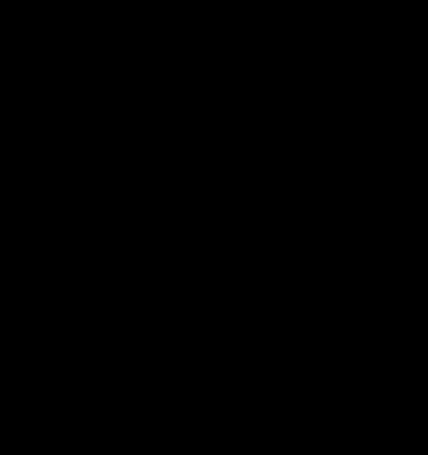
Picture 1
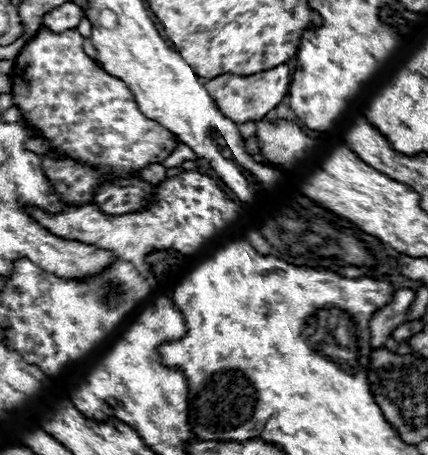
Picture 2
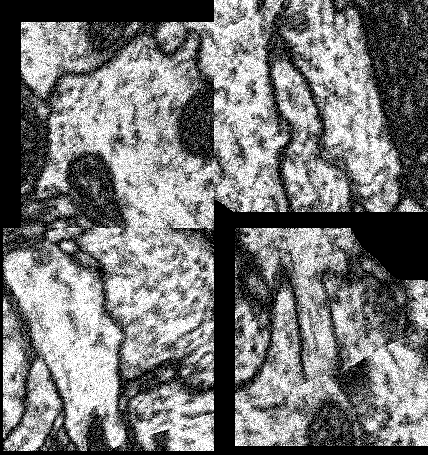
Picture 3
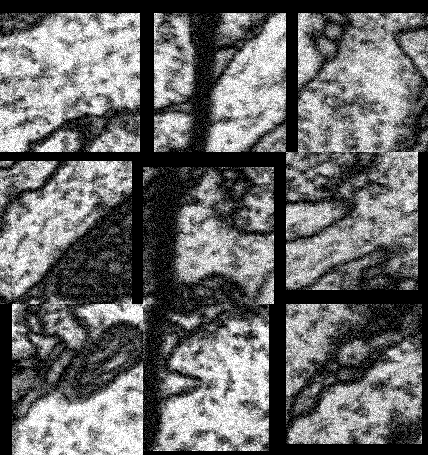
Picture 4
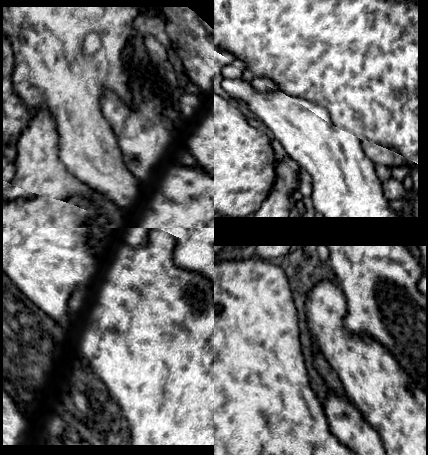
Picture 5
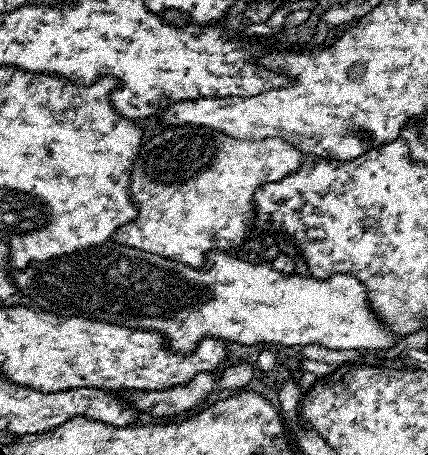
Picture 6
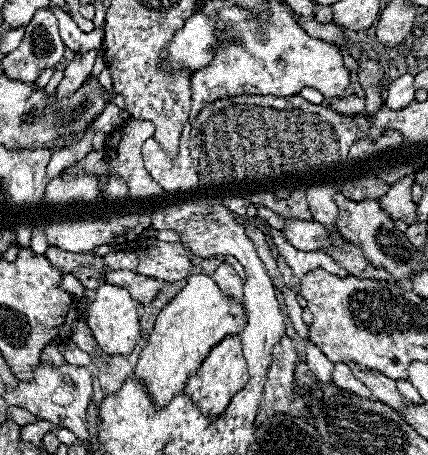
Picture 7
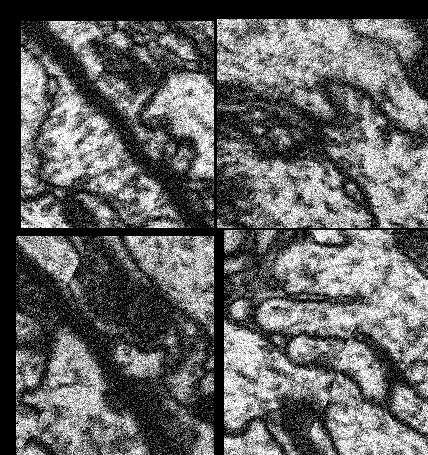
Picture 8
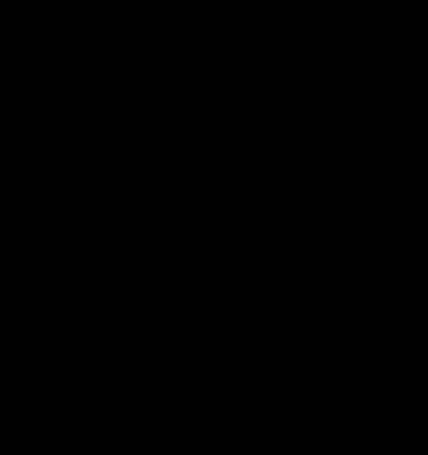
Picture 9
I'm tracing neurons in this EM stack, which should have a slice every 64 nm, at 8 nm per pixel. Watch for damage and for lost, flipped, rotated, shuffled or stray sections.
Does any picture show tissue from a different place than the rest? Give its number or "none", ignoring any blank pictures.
7

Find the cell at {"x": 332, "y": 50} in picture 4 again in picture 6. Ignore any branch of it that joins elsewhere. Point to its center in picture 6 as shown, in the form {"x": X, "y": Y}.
{"x": 418, "y": 339}

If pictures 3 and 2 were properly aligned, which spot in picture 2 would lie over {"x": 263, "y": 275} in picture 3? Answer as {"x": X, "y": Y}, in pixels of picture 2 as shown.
{"x": 56, "y": 196}

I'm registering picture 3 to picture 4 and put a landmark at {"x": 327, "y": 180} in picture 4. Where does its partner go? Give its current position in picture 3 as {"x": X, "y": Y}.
{"x": 261, "y": 303}

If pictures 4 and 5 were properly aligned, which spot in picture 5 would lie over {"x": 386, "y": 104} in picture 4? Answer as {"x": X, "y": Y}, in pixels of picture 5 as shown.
{"x": 316, "y": 18}

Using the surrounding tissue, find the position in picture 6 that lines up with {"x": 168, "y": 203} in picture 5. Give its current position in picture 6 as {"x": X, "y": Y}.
{"x": 139, "y": 42}

